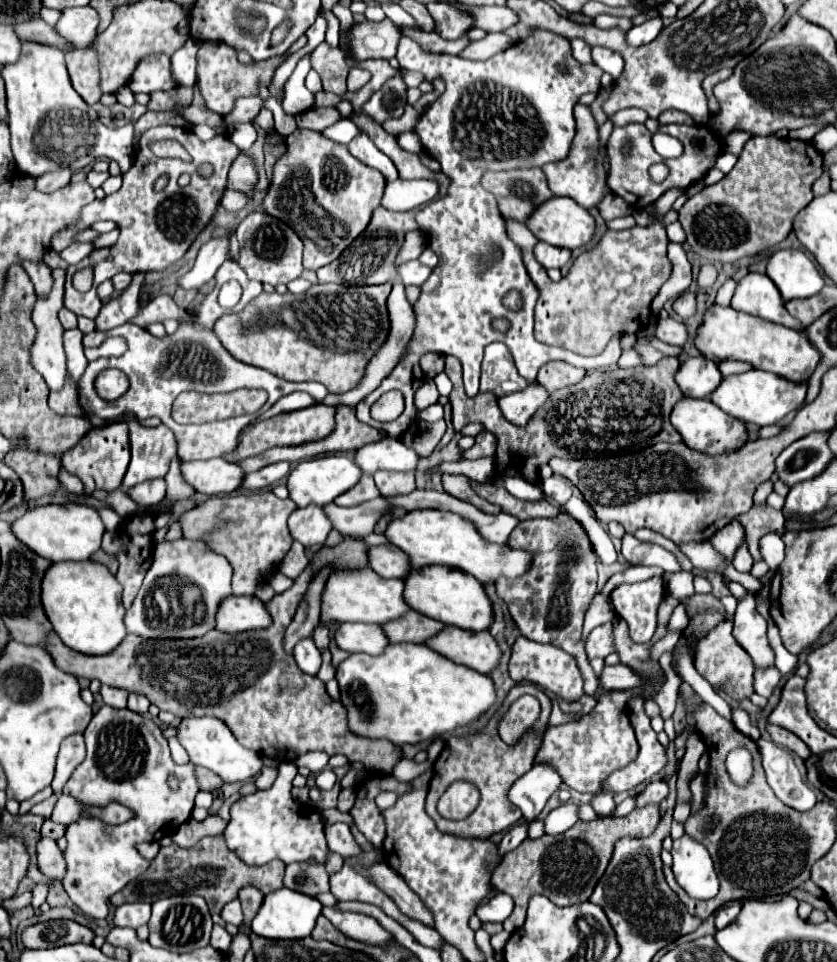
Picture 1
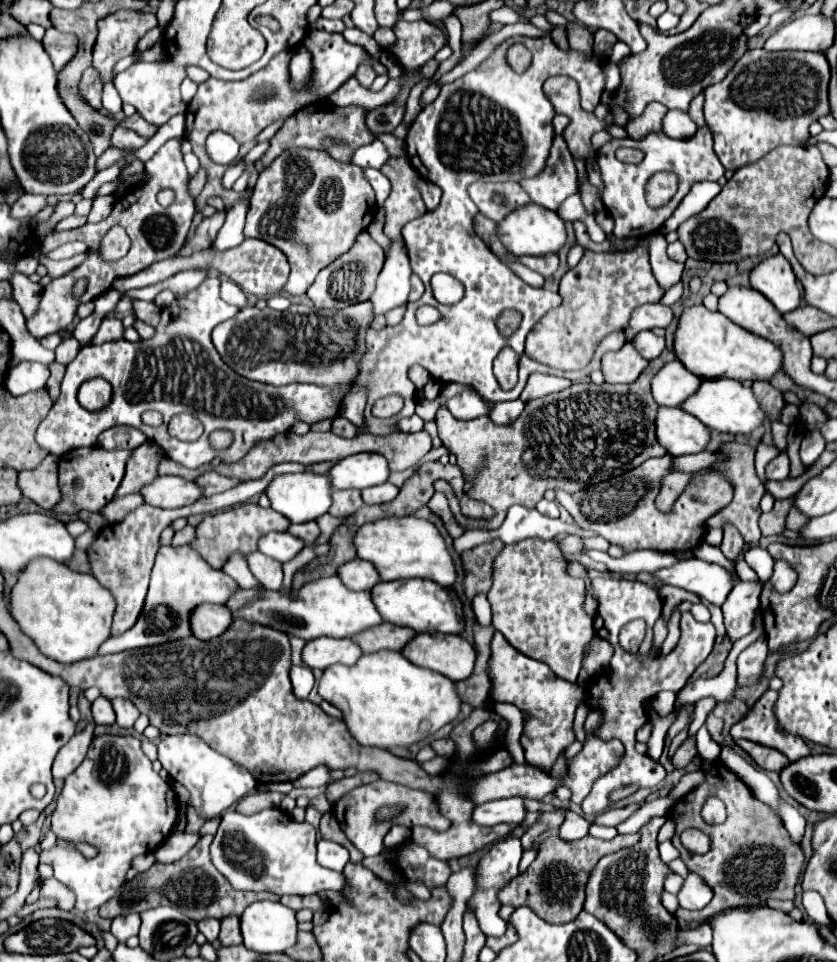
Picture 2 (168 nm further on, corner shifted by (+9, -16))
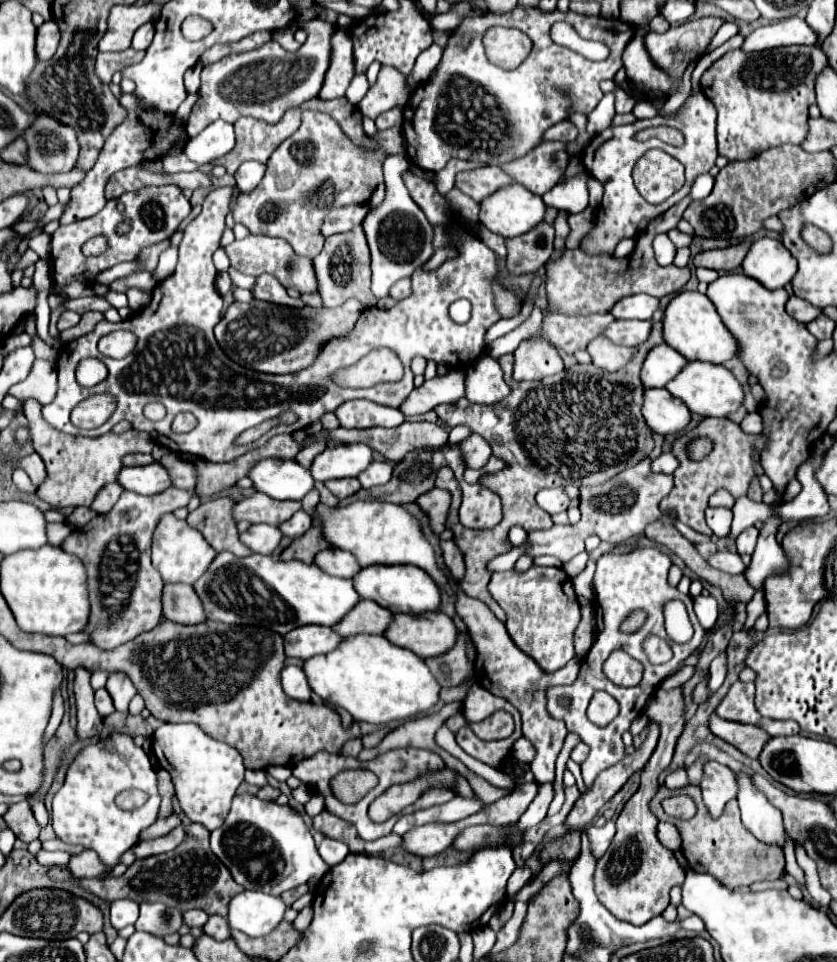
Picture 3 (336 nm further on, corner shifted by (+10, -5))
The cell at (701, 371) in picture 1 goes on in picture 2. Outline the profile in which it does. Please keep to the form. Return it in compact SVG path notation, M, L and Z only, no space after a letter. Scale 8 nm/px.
M679 360L665 364L651 380L653 398L659 406L681 406L697 392L701 378L691 374Z

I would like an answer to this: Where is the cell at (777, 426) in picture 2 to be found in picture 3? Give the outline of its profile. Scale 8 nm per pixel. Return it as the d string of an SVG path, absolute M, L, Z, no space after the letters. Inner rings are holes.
M708 417L704 419L696 429L688 431L684 437L676 439L672 445L674 455L680 459L680 467L674 471L674 489L670 491L668 497L664 497L660 501L660 509L662 511L672 511L676 515L676 519L680 519L682 523L686 523L688 527L692 527L698 533L710 535L708 525L704 521L704 511L708 507L708 499L712 493L716 493L716 489L726 489L732 493L734 499L748 495L750 483L756 477L754 473L754 453L762 453L768 445L768 437L764 433L760 435L748 435L740 429L740 425L732 423L730 419L716 419L716 417ZM696 437L708 437L712 441L712 451L700 459L700 461L692 461L688 457L688 445L692 439Z

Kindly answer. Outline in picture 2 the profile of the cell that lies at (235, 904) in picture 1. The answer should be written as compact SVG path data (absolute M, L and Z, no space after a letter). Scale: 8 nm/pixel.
M213 918L199 920L199 922L197 922L197 928L199 928L201 934L205 934L205 938L207 938L209 942L217 940L217 936L219 936L219 920L213 920Z

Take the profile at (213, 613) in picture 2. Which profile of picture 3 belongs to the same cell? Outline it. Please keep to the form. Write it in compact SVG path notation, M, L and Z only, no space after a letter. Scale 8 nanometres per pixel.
M184 583L164 585L162 607L164 607L164 617L174 623L198 625L208 619L204 613L204 605L200 605L200 597L196 597L192 585Z

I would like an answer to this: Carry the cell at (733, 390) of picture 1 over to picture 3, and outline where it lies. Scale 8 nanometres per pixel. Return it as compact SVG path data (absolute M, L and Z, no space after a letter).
M688 361L688 365L682 369L682 373L678 377L674 377L666 385L666 389L674 397L682 399L692 413L698 413L698 415L704 415L704 417L730 417L744 403L742 383L724 365L714 365L714 363Z

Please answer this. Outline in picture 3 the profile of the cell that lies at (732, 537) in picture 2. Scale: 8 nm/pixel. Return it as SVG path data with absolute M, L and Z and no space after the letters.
M716 491L712 497L710 497L710 507L726 507L726 509L732 509L734 507L734 497L728 495L728 491Z

